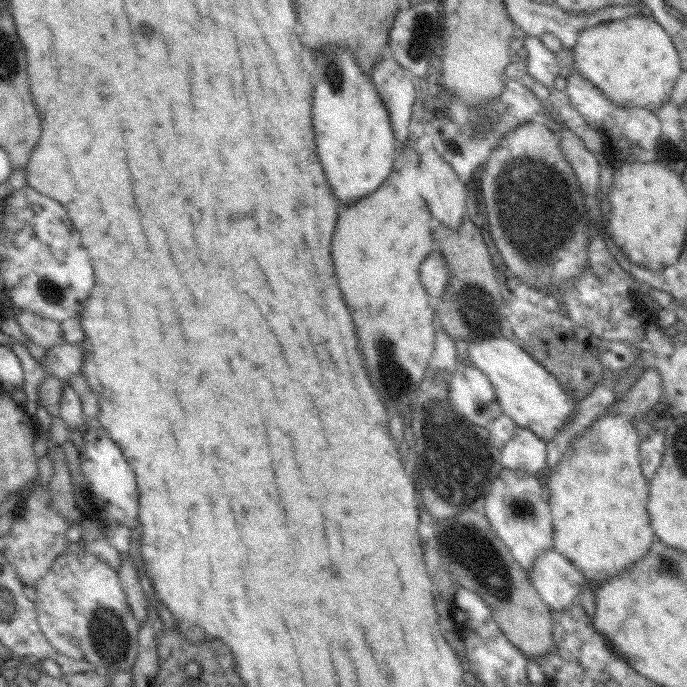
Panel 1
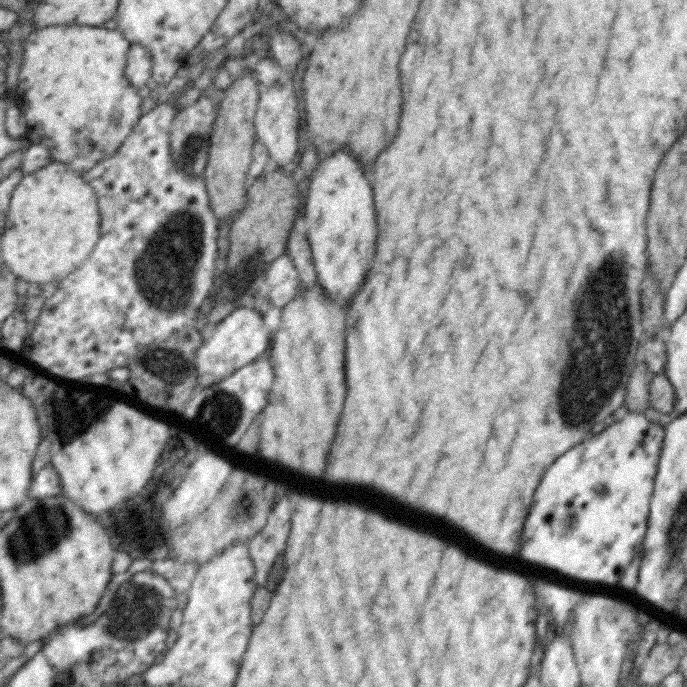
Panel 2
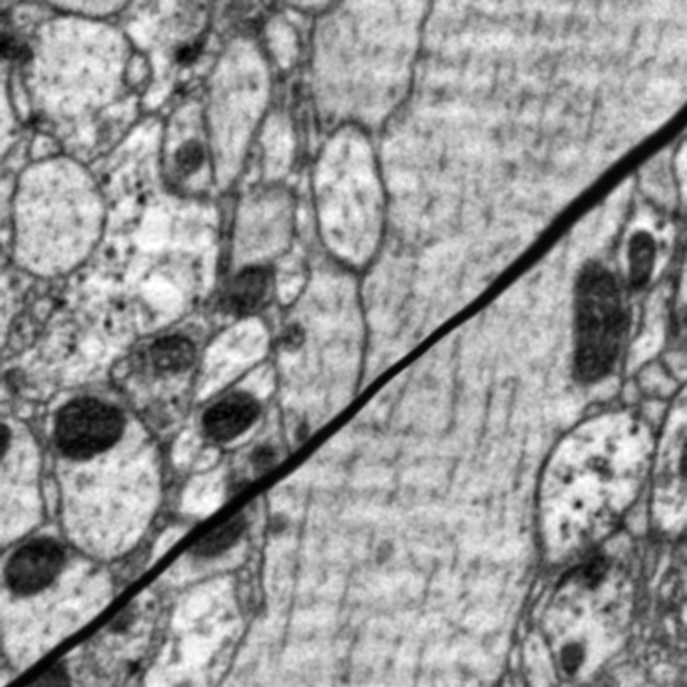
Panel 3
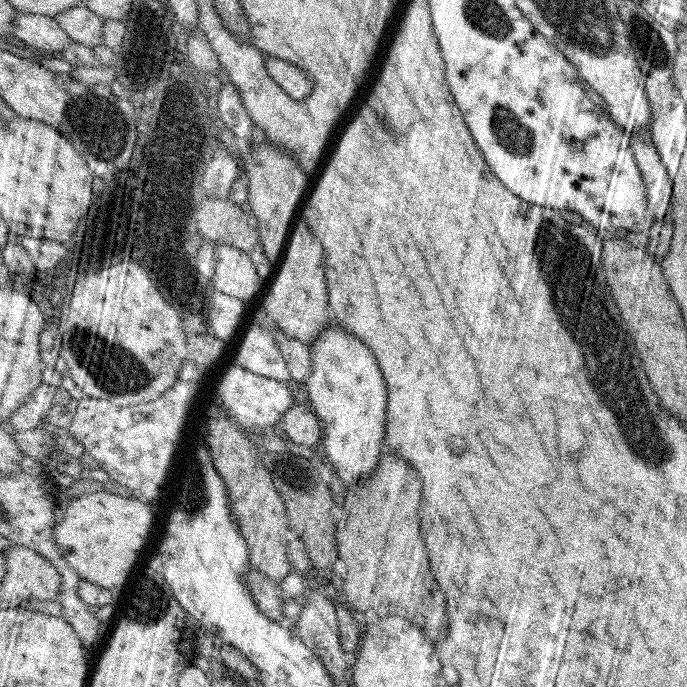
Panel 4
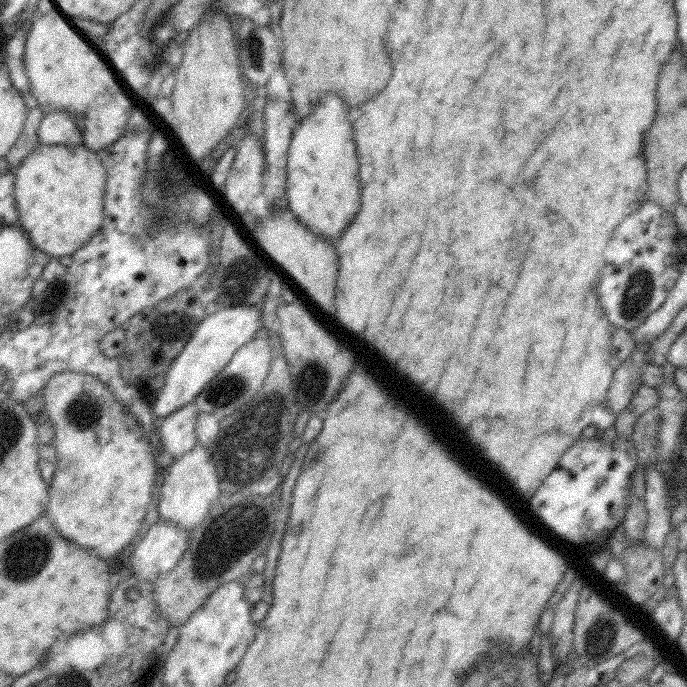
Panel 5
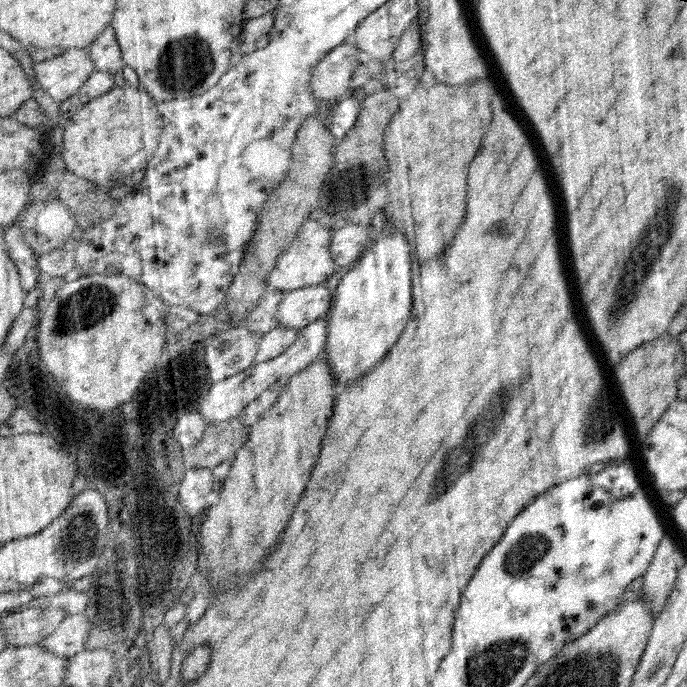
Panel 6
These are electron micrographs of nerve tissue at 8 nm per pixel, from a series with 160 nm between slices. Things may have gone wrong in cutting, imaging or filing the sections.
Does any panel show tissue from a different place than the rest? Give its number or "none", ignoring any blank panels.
none

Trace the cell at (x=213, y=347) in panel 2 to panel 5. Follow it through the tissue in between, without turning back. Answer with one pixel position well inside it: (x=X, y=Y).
(x=230, y=328)

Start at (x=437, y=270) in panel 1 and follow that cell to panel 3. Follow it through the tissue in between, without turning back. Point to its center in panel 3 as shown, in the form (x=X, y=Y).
(x=291, y=273)

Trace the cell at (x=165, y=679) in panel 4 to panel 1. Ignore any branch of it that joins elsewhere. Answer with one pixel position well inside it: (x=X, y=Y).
(x=630, y=61)

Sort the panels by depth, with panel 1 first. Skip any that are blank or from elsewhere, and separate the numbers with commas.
1, 5, 3, 2, 4, 6

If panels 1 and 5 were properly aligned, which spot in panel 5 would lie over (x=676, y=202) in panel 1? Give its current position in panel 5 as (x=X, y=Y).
(x=24, y=189)

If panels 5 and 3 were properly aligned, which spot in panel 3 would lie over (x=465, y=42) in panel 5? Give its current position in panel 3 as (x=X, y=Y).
(x=485, y=42)

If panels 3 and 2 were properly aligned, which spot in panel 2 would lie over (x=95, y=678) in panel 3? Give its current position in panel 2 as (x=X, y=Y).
(x=109, y=679)

